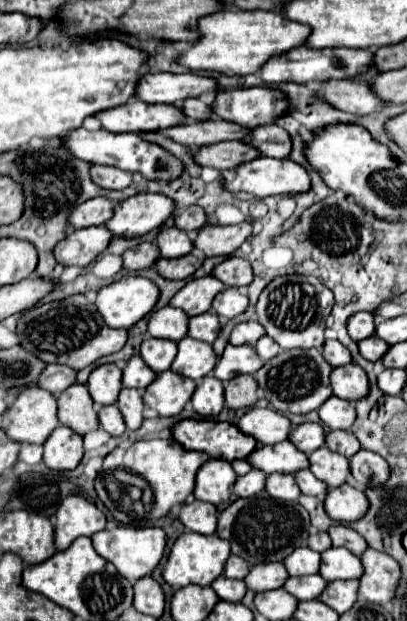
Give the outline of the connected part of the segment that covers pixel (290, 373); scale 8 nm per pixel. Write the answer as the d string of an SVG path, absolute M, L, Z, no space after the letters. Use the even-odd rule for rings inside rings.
M288 349L280 351L274 359L266 361L258 373L254 373L254 379L258 381L260 397L268 399L270 405L280 413L310 413L318 409L330 395L330 375L332 367L324 361L320 349Z

